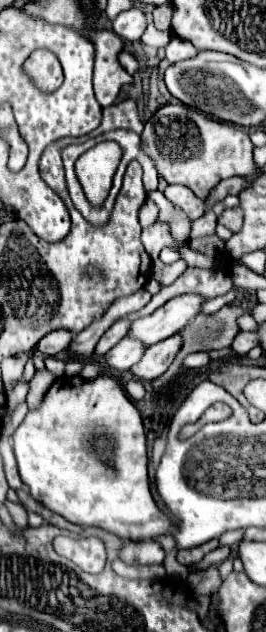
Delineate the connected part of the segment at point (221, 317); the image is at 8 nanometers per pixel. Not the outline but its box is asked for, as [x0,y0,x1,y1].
[152,304,242,392]

